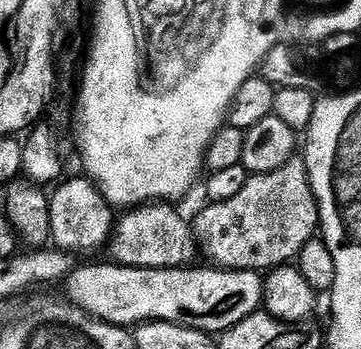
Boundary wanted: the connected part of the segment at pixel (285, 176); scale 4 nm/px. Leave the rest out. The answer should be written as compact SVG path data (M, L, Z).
M293 158L269 174L252 175L243 189L229 198L229 202L208 203L206 207L199 216L199 228L215 254L214 263L223 270L274 270L290 265L320 231L319 206L315 202L311 179L307 177L307 162L303 158Z

